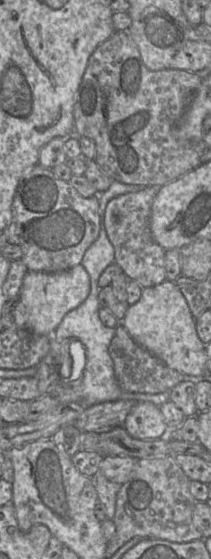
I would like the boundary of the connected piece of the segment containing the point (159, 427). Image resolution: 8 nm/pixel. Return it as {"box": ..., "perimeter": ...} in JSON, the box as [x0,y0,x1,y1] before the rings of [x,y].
{"box":[123,402,168,440],"perimeter":[[[138,402],[127,415],[123,428],[135,439],[156,440],[167,435],[168,425],[158,406]]]}

